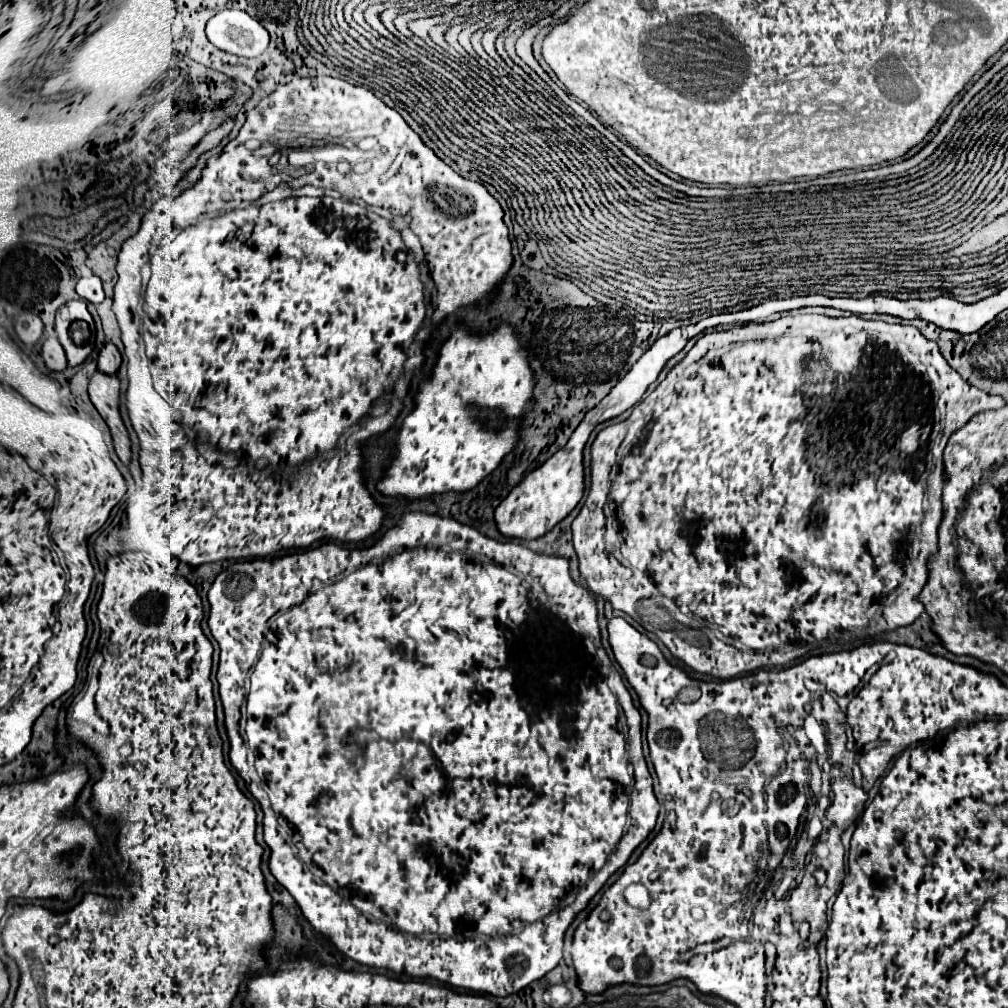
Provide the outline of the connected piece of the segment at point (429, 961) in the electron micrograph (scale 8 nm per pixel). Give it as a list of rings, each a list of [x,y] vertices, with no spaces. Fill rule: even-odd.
[[[410,512],[410,514],[404,514],[394,528],[390,528],[380,540],[376,540],[368,548],[344,548],[338,544],[322,544],[318,548],[308,548],[308,550],[300,550],[300,552],[292,552],[292,554],[284,554],[284,556],[238,560],[234,564],[230,564],[228,568],[224,568],[216,576],[216,580],[212,582],[212,586],[208,590],[208,602],[210,602],[208,626],[210,626],[210,632],[220,646],[220,662],[218,662],[216,680],[220,684],[218,692],[220,692],[222,704],[224,704],[224,724],[226,724],[226,734],[230,740],[230,762],[238,770],[238,774],[244,778],[252,796],[262,806],[264,842],[270,848],[268,868],[270,868],[272,876],[294,896],[296,904],[300,906],[300,910],[308,918],[308,922],[318,932],[330,936],[330,940],[334,942],[334,946],[342,954],[346,954],[348,958],[352,958],[360,964],[366,964],[372,968],[388,968],[392,972],[402,972],[402,974],[408,974],[414,978],[430,978],[430,980],[438,980],[438,982],[444,982],[444,984],[454,986],[454,988],[486,992],[492,996],[510,996],[510,994],[526,988],[530,982],[540,980],[552,968],[556,968],[558,962],[562,960],[562,942],[564,942],[564,934],[566,934],[568,926],[588,906],[588,902],[606,884],[606,880],[620,866],[624,866],[628,862],[634,848],[646,840],[646,836],[652,832],[660,812],[660,803],[654,790],[652,790],[652,778],[650,778],[646,760],[642,756],[640,712],[633,705],[626,686],[624,686],[624,698],[622,700],[616,694],[618,688],[616,688],[614,680],[622,680],[622,678],[618,678],[618,672],[614,670],[606,650],[602,648],[596,598],[588,588],[584,588],[582,584],[576,584],[572,580],[568,560],[562,556],[554,556],[554,554],[532,552],[522,544],[496,542],[496,540],[480,534],[476,528],[464,526],[454,518],[442,518],[442,516],[426,514],[426,512]],[[252,666],[254,666],[254,672],[250,676],[250,692],[246,698],[246,676],[248,676]],[[244,700],[246,700],[248,720],[242,712]],[[628,808],[630,808],[630,816],[632,816],[632,826],[628,828],[628,832],[624,832]]]

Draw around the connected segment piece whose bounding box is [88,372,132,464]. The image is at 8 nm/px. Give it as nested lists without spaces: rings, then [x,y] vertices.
[[[96,372],[90,380],[88,392],[90,392],[90,400],[94,402],[96,410],[102,414],[102,418],[110,426],[118,458],[124,464],[130,464],[132,450],[130,450],[128,430],[120,416],[120,380],[118,380],[118,376]]]

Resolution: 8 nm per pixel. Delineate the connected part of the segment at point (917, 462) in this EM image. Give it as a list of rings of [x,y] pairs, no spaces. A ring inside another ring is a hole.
[[[782,314],[772,322],[748,322],[742,326],[704,334],[686,354],[686,358],[676,368],[672,368],[670,374],[658,384],[658,388],[634,408],[628,436],[626,428],[618,424],[606,426],[598,432],[592,444],[592,488],[580,514],[572,522],[574,548],[580,558],[580,572],[586,578],[588,588],[596,596],[604,596],[614,610],[622,610],[632,616],[638,624],[644,626],[644,630],[652,632],[660,642],[664,642],[672,656],[676,656],[682,664],[686,664],[694,672],[714,678],[734,678],[766,666],[792,664],[796,658],[806,656],[810,650],[834,650],[834,642],[836,650],[840,650],[878,632],[910,626],[924,612],[924,606],[916,602],[916,596],[928,580],[926,560],[930,558],[930,554],[934,554],[934,548],[938,546],[944,484],[942,452],[946,448],[946,442],[952,432],[962,428],[962,424],[966,424],[966,420],[974,416],[974,412],[994,410],[1002,404],[1006,404],[1002,396],[990,396],[970,386],[954,368],[950,368],[950,364],[946,364],[944,356],[938,352],[938,346],[932,340],[926,340],[914,326],[886,324],[880,320],[864,320],[858,316],[828,318],[816,314]],[[838,392],[842,392],[842,422],[838,422],[834,404],[830,406],[830,402],[838,400]],[[936,420],[940,424],[940,430],[934,438],[930,438]],[[620,444],[622,448],[618,474],[611,484],[608,474],[616,462],[616,452]],[[928,454],[932,454],[934,462],[934,466],[930,468],[930,476],[926,468]],[[882,472],[886,472],[886,490],[882,490],[880,482],[874,484],[872,480],[872,476],[882,476]],[[932,480],[938,480],[940,486],[932,486]],[[606,492],[608,518],[604,516]],[[924,492],[930,502],[926,512],[922,510]],[[606,520],[616,530],[616,548],[610,548],[606,542]]]

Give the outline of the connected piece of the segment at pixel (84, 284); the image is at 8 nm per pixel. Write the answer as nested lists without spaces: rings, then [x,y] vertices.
[[[98,276],[80,278],[76,284],[76,292],[80,298],[84,298],[92,304],[100,304],[104,300],[104,288],[102,288],[102,280]]]

